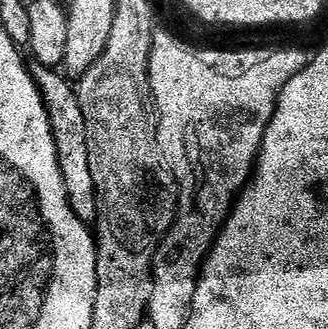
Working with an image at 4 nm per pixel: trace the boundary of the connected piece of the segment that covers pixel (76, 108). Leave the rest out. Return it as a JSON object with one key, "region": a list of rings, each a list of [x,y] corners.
{"region":[[[31,60],[28,65],[32,79],[42,96],[44,107],[48,111],[50,126],[54,132],[56,153],[60,163],[60,175],[68,203],[76,215],[88,226],[93,226],[98,219],[98,192],[96,179],[92,179],[92,166],[88,164],[88,123],[84,123],[84,111],[80,111],[80,99],[71,78],[63,75],[57,68],[42,66]]]}

